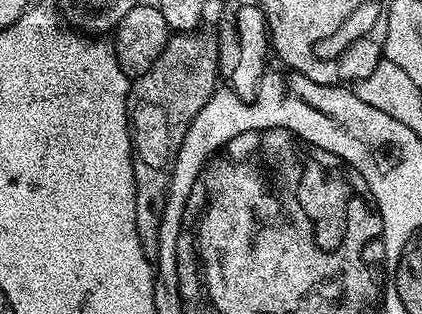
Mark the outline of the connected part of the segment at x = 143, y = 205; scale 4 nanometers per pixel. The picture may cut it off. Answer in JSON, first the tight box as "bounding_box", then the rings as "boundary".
{"bounding_box":[127,30,219,261],"boundary":[[[203,30],[172,34],[164,51],[153,63],[153,67],[132,82],[131,96],[127,98],[131,164],[135,178],[135,220],[137,233],[141,237],[141,249],[145,257],[152,261],[159,258],[159,234],[163,224],[163,214],[169,201],[171,178],[175,172],[177,157],[181,153],[181,145],[185,141],[185,133],[189,133],[189,125],[193,125],[193,117],[197,117],[197,113],[205,109],[205,101],[209,101],[209,97],[213,97],[217,89],[218,83],[215,82],[219,79],[219,39],[213,32]]]}

